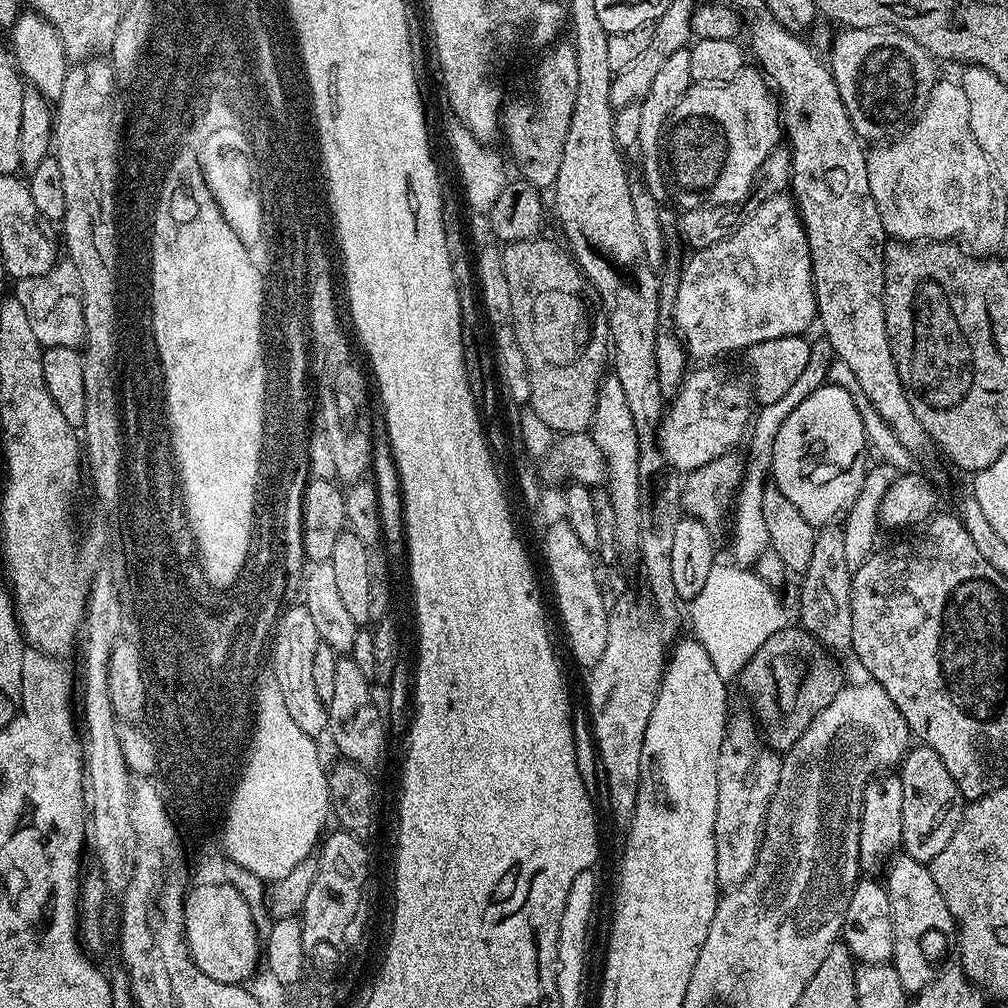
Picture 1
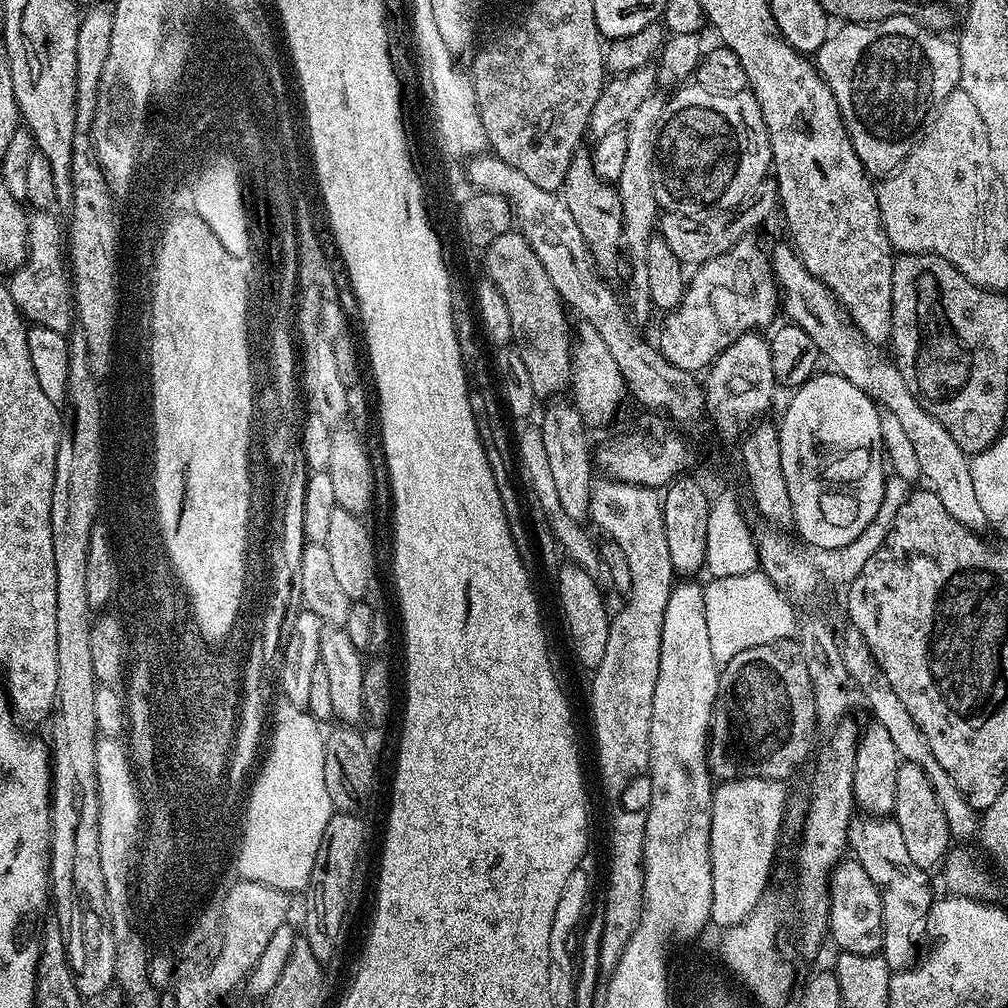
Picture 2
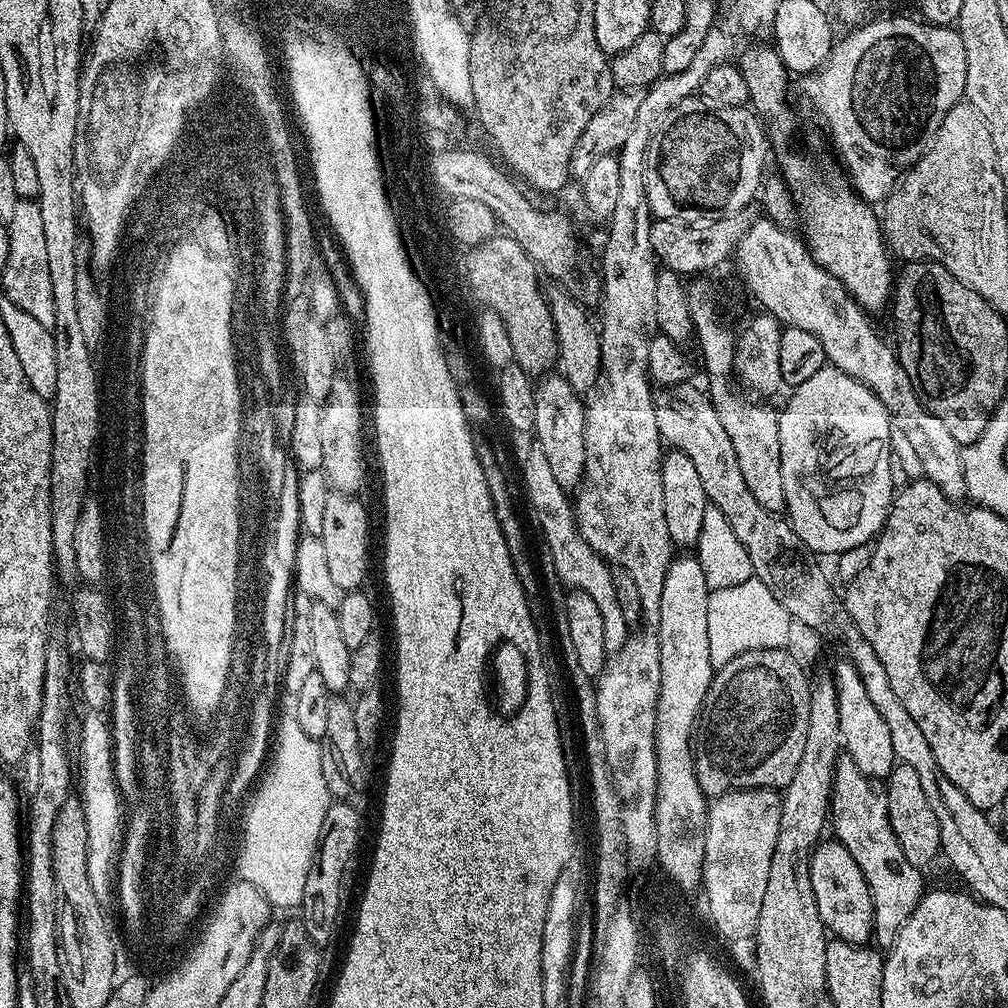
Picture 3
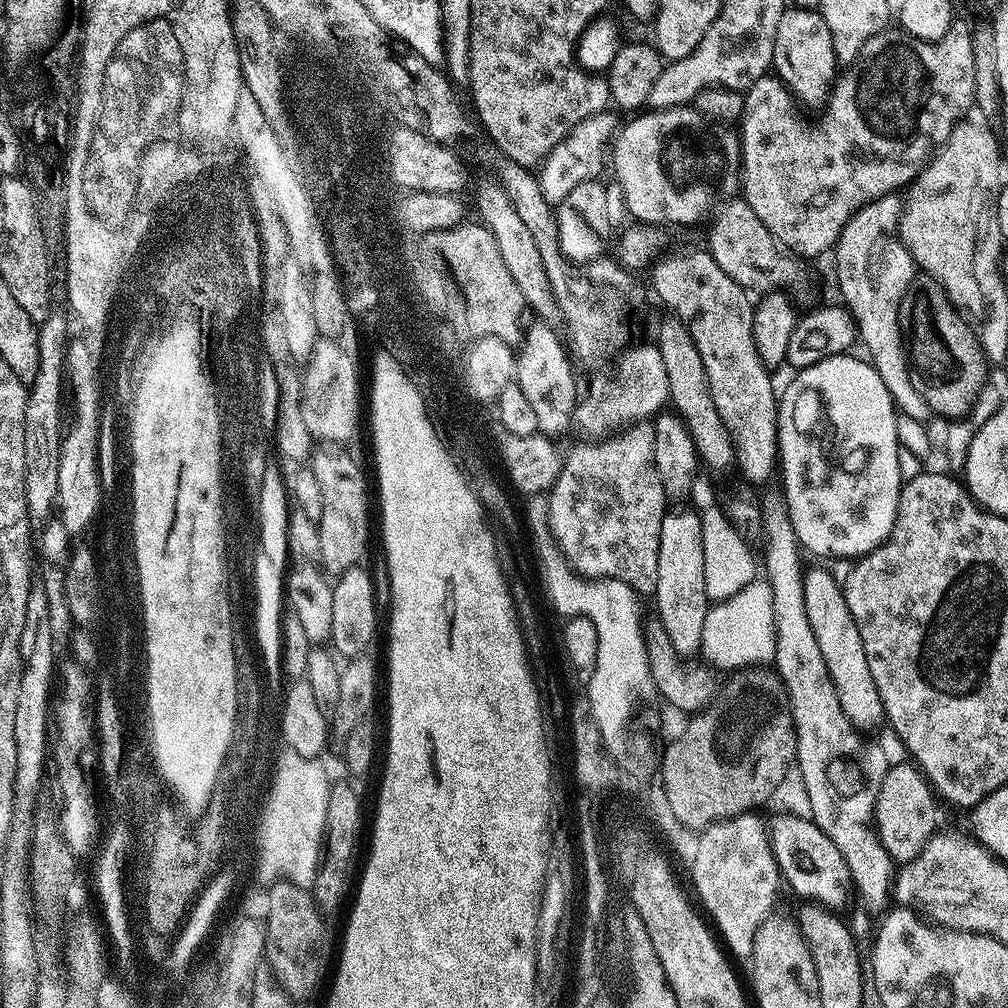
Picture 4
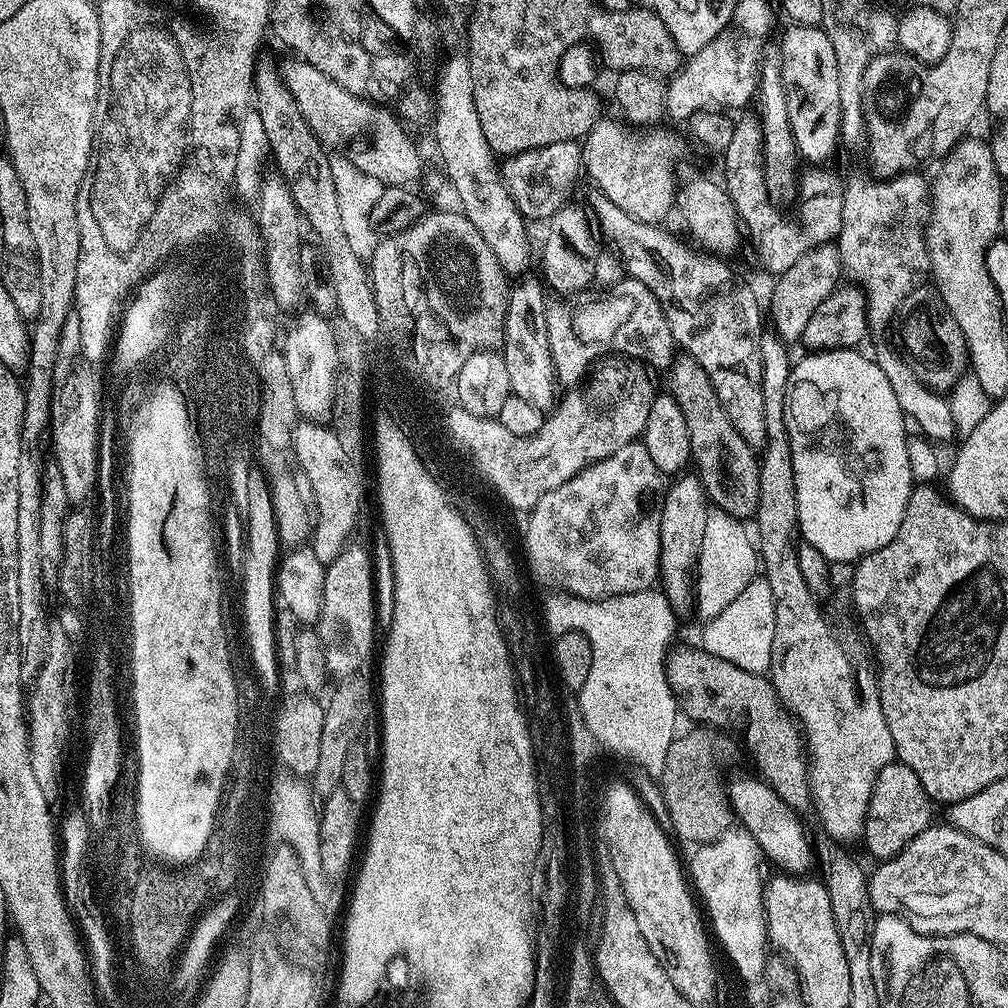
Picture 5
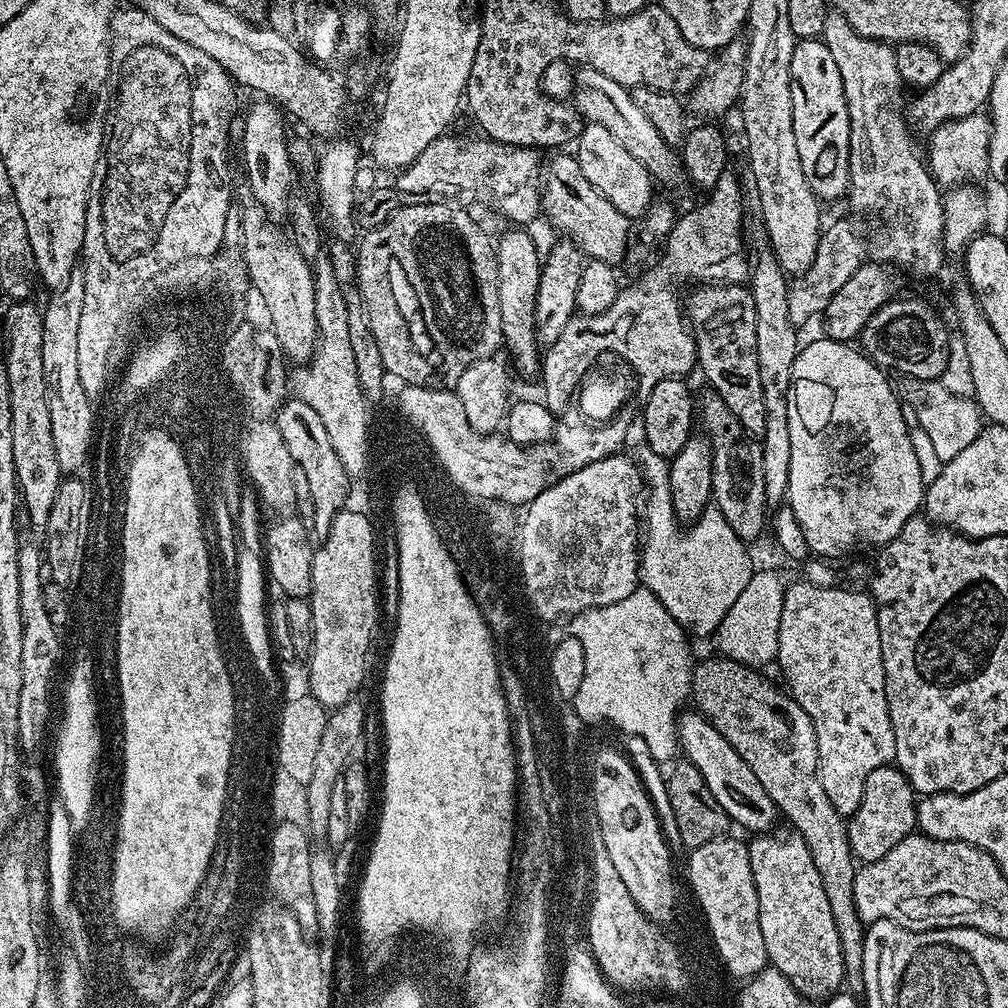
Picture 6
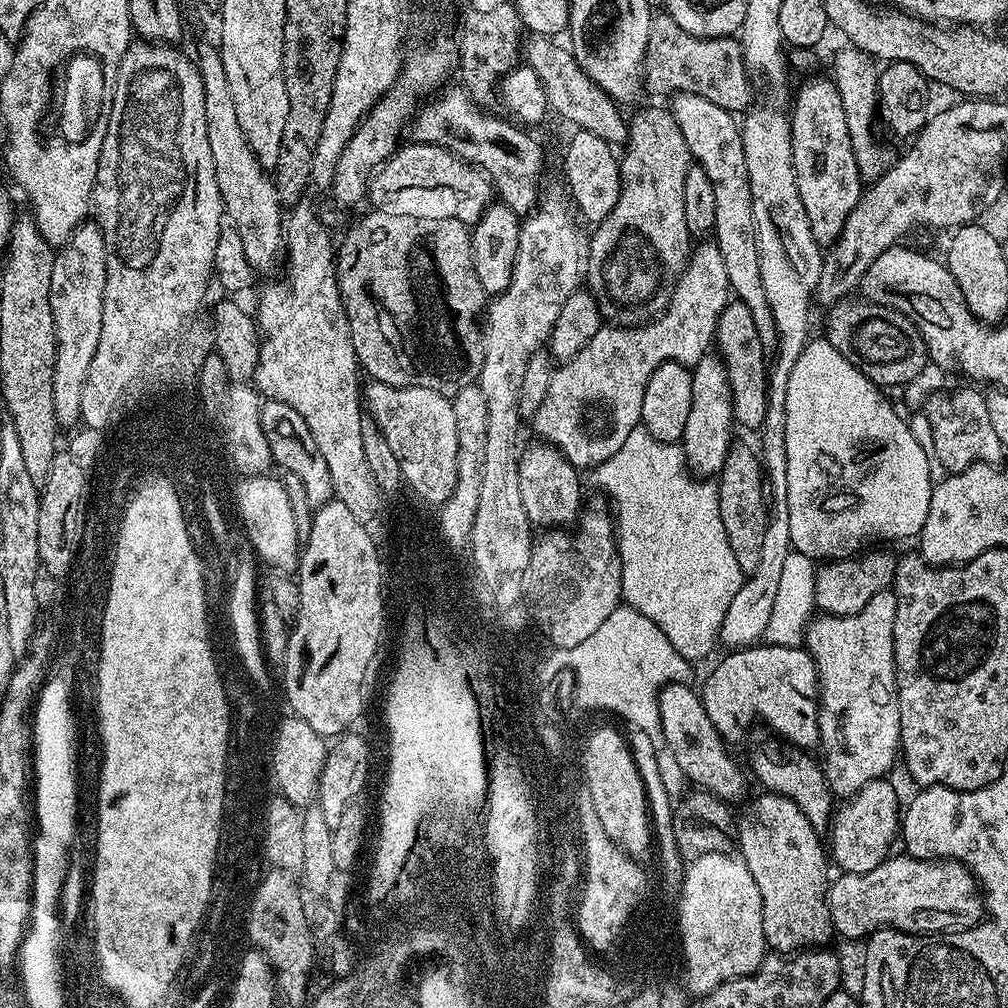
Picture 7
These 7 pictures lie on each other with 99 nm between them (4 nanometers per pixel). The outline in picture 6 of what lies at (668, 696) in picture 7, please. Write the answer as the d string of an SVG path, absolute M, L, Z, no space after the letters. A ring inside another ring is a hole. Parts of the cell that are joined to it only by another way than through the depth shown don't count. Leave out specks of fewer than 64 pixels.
M699 710L681 711L678 717L678 748L683 759L693 764L702 774L706 786L710 786L710 794L722 806L733 825L741 824L748 834L768 834L773 831L772 823L778 820L778 813L770 794L762 790L762 782L754 778L754 770L742 762L738 750L718 734L718 730Z

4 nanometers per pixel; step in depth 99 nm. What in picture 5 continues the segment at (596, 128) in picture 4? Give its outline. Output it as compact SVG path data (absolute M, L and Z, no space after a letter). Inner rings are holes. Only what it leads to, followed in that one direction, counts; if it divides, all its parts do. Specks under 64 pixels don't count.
M567 140L507 157L502 164L502 175L504 184L510 190L525 221L543 220L544 222L569 203L568 195L575 190L576 179L582 176L583 168L584 154L581 145L575 140Z

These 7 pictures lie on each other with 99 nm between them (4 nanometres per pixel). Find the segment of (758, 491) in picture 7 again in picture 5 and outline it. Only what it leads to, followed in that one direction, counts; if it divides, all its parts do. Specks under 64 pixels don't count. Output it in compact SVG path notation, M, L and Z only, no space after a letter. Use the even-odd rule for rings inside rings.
M680 354L673 359L672 367L667 369L667 391L678 402L686 418L686 427L690 434L691 463L696 464L695 475L702 482L704 495L719 511L730 514L744 522L755 517L758 506L758 478L760 461L757 453L744 441L742 434L734 430L734 422L726 414L706 370L693 356Z

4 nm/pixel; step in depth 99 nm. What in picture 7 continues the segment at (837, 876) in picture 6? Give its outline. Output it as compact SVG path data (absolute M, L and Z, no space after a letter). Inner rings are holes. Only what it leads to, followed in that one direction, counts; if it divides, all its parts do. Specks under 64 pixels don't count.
M779 739L760 740L752 748L752 772L760 779L761 789L769 792L779 792L781 796L790 798L810 818L810 822L817 830L829 827L834 815L833 793L824 778L823 767L811 760L811 755L801 749L789 746Z

